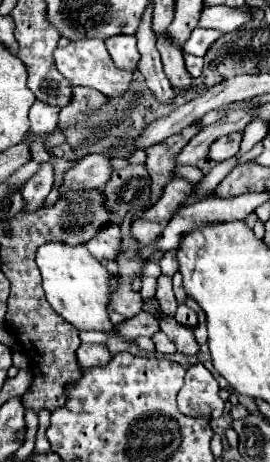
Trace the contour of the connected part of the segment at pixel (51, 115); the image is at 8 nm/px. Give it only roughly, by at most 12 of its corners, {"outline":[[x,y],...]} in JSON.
{"outline":[[36,101],[30,107],[32,133],[50,135],[58,127],[58,107]]}

